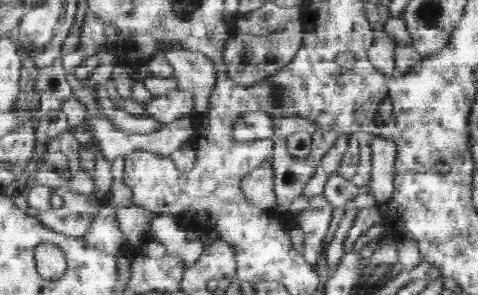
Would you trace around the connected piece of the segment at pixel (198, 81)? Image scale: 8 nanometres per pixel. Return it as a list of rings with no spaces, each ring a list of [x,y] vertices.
[[[178,48],[166,52],[166,58],[173,66],[171,78],[180,88],[187,88],[194,95],[212,88],[213,81],[216,80],[216,71],[206,55]]]

